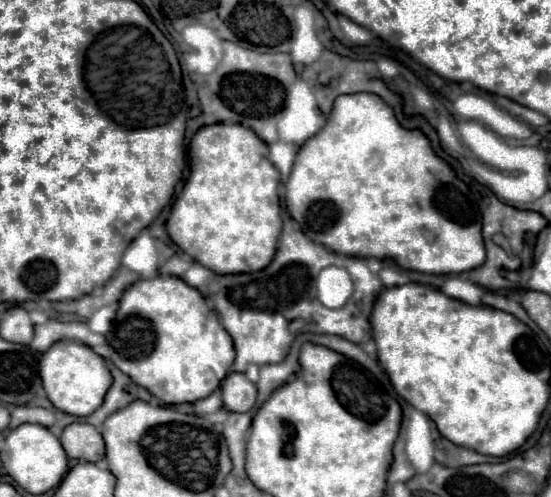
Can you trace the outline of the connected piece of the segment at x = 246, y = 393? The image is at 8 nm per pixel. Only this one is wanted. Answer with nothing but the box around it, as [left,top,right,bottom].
[222,372,256,412]

